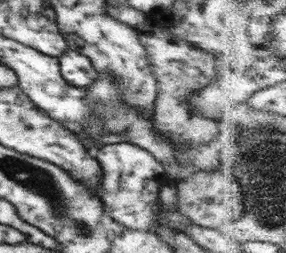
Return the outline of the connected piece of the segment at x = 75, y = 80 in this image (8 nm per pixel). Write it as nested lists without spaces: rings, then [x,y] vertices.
[[[69,48],[58,59],[62,77],[70,86],[87,88],[97,80],[98,71],[84,54]]]

